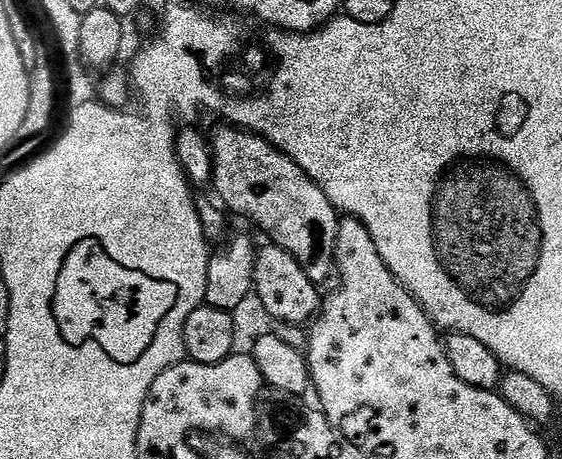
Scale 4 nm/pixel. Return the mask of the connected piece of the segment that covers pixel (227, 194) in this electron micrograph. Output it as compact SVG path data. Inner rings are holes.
M222 125L210 136L209 146L212 157L211 183L219 194L218 202L232 216L240 215L251 223L256 223L270 242L276 247L285 249L305 269L305 273L316 285L323 285L327 278L332 278L335 271L335 242L339 232L340 212L325 197L325 193L315 184L284 151L279 151L274 143L262 139L251 131L234 125Z

